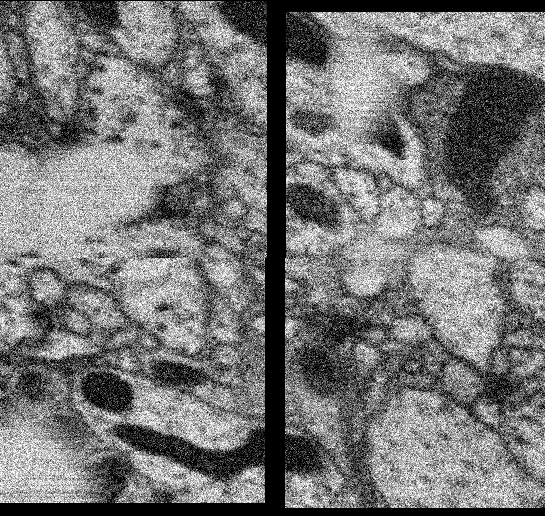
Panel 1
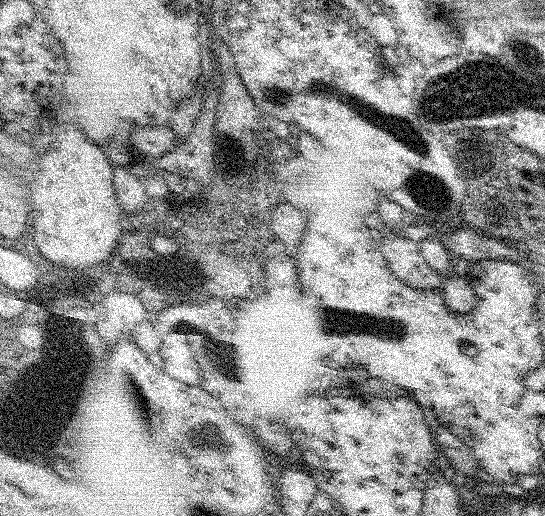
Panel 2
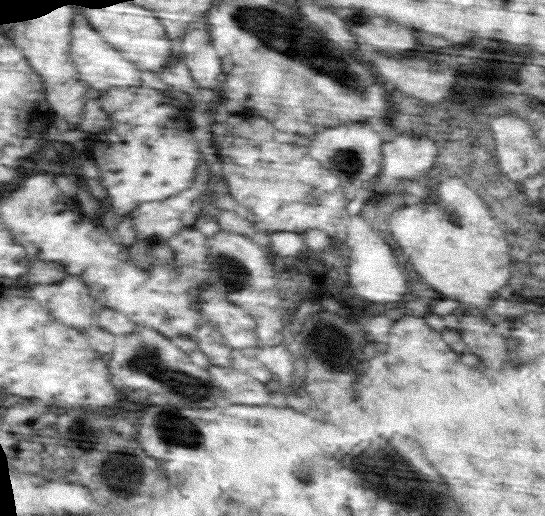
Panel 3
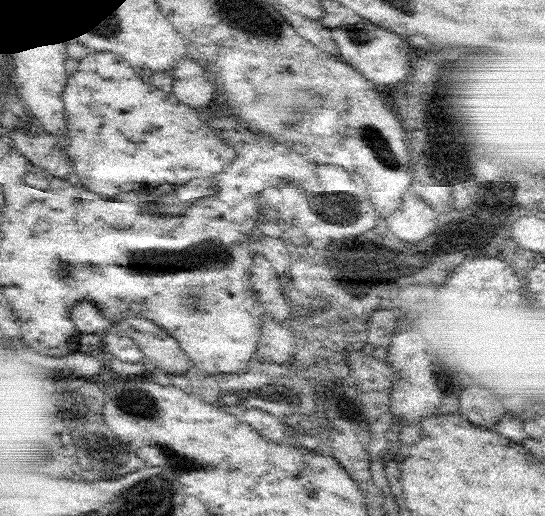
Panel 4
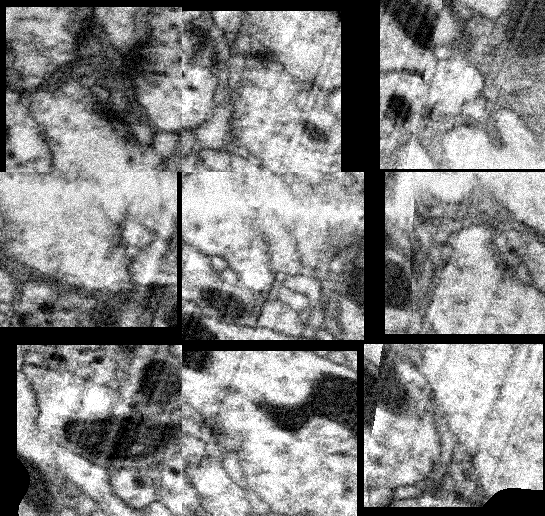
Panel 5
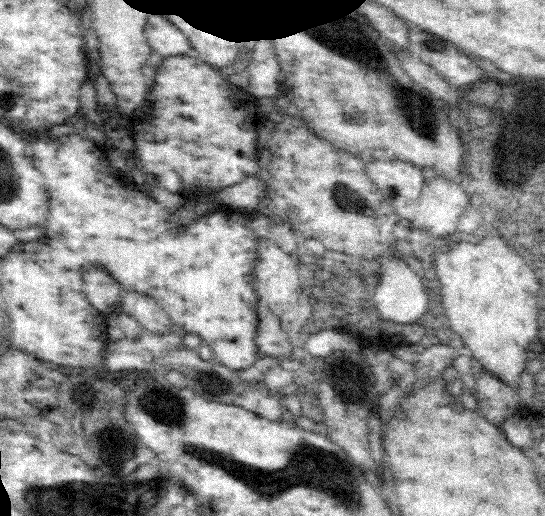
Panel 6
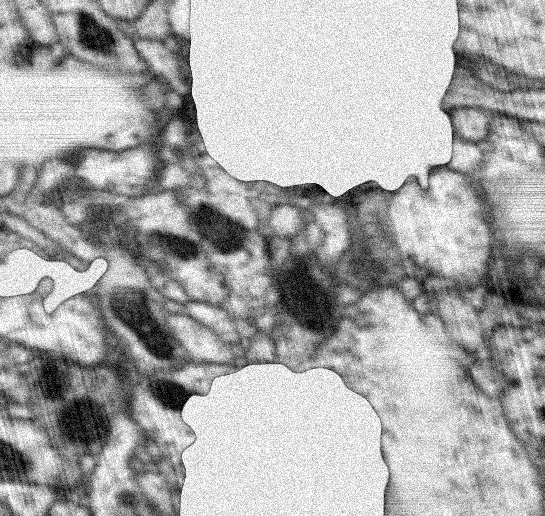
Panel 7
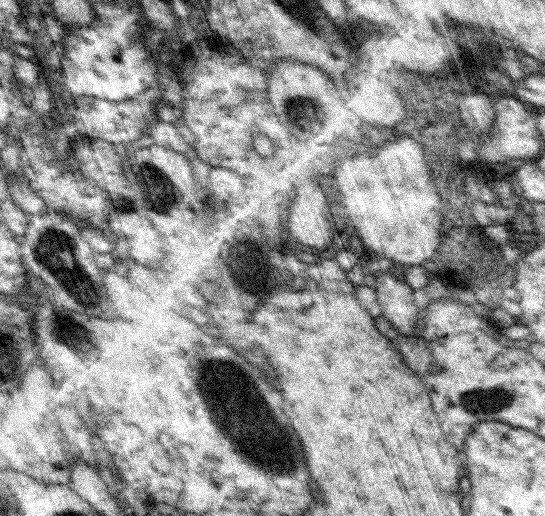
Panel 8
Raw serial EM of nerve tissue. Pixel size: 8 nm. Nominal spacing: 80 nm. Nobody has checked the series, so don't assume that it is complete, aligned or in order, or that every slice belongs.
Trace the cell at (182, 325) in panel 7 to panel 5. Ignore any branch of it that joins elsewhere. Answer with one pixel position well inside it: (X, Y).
(280, 318)

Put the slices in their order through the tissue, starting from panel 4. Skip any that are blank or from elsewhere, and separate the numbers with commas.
4, 2, 1, 6, 5, 3, 8, 7

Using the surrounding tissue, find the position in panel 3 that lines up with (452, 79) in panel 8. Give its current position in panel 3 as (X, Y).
(473, 101)

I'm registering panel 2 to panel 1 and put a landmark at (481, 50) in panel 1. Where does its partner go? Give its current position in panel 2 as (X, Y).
(31, 473)

